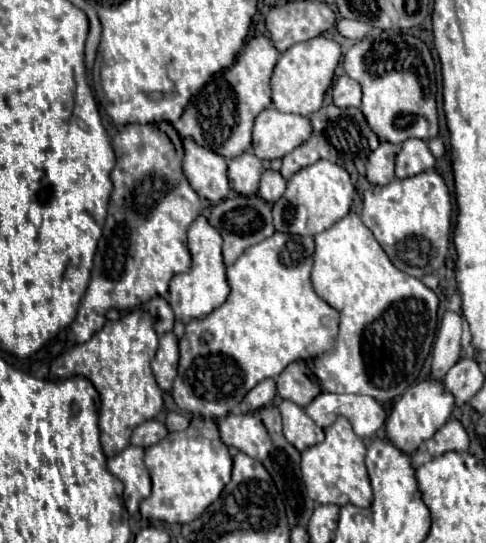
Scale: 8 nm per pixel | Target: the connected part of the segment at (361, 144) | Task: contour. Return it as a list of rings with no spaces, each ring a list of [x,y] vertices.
[[[332,103],[332,105],[326,105],[326,107],[322,107],[320,111],[312,113],[310,123],[312,123],[312,127],[314,127],[312,137],[310,137],[302,147],[294,149],[292,153],[288,153],[288,155],[282,159],[282,169],[280,169],[280,173],[282,173],[284,179],[290,179],[290,177],[300,169],[300,155],[302,155],[302,151],[304,151],[304,153],[310,153],[310,149],[312,149],[312,151],[314,151],[314,155],[312,155],[314,159],[326,159],[326,161],[332,161],[332,163],[336,163],[336,165],[346,165],[346,163],[356,161],[356,159],[364,159],[364,161],[366,161],[368,155],[370,155],[370,153],[378,147],[378,143],[380,143],[378,135],[370,129],[370,125],[368,125],[368,121],[364,119],[362,111],[356,109],[356,107],[346,107],[346,109],[342,109],[342,107],[336,107],[334,103]]]

